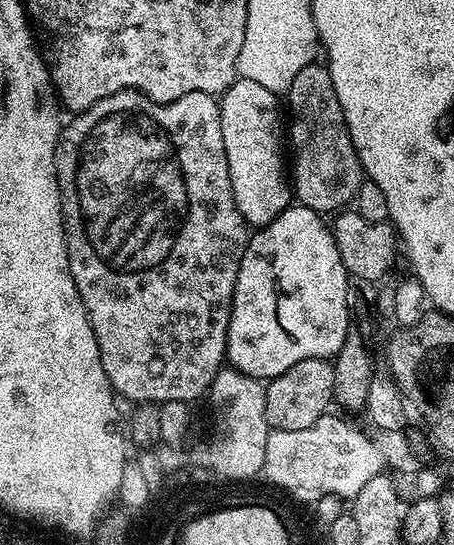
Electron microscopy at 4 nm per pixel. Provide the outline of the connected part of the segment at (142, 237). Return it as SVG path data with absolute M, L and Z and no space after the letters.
M127 89L123 93L114 93L89 107L84 113L74 114L71 122L62 126L59 135L59 146L55 152L55 166L57 167L57 179L59 180L59 194L61 195L61 207L63 208L63 231L67 240L67 259L69 271L73 275L73 283L81 295L81 303L87 309L87 318L93 327L93 335L97 339L97 347L101 351L101 363L105 367L105 375L109 379L112 389L120 398L134 403L154 403L160 406L166 401L184 401L194 403L199 396L206 394L211 388L213 379L218 375L220 369L224 368L227 355L227 332L229 331L229 319L231 318L231 304L233 303L233 291L236 289L239 264L243 258L243 251L249 240L249 229L241 214L237 211L237 203L233 199L233 187L229 179L229 163L225 155L225 139L221 139L221 115L219 114L218 100L210 93L193 91L189 95L181 95L176 101L151 101L144 93L137 93L133 89Z

